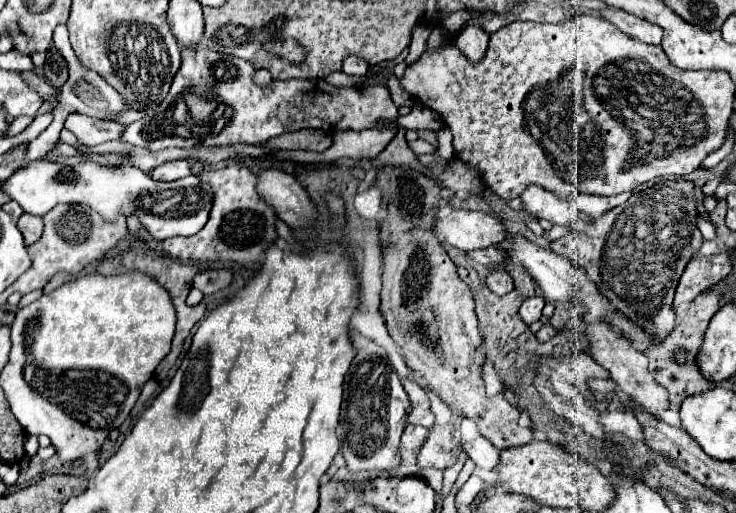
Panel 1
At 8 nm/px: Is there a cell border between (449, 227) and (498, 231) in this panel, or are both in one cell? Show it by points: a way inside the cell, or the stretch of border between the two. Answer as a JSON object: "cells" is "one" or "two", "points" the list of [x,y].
{"cells":"one","points":[[473,228]]}

